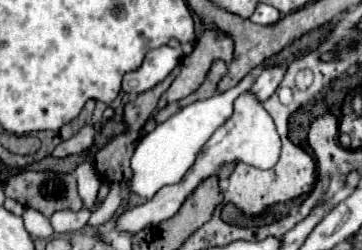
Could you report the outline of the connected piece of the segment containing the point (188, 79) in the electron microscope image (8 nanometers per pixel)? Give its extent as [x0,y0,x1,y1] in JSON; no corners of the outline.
[159,28,233,108]

